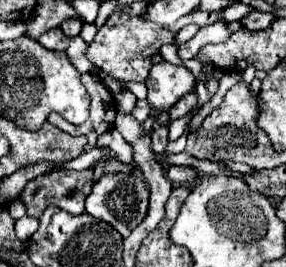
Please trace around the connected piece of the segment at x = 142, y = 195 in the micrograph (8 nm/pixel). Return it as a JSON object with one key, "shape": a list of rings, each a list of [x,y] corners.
{"shape":[[[131,174],[129,178],[101,176],[101,180],[93,184],[91,194],[87,196],[85,210],[93,218],[109,222],[123,238],[127,238],[131,234],[131,230],[147,216],[147,200],[149,200],[149,190],[137,174]]]}

